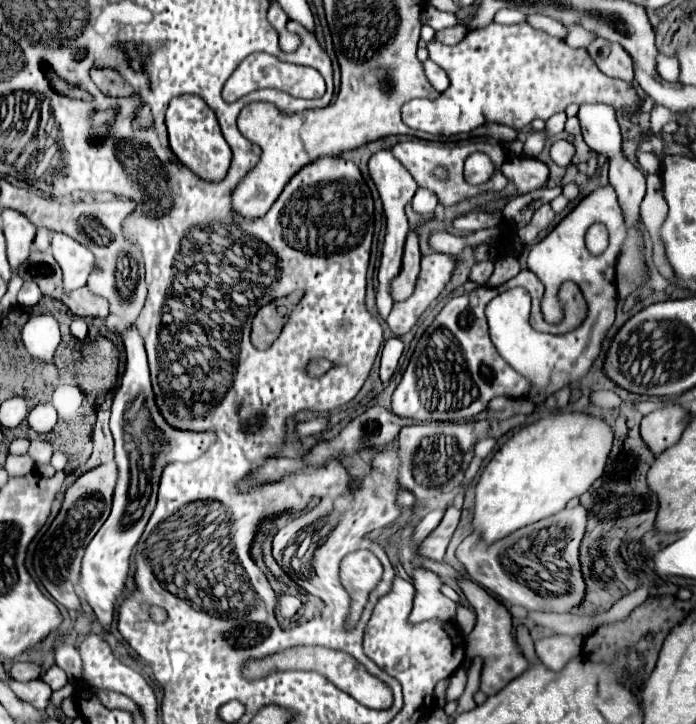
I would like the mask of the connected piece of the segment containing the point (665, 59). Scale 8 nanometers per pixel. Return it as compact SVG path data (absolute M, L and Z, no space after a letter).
M657 56L657 70L659 74L669 80L669 82L677 82L677 76L679 76L679 62L677 58L669 58L669 56Z

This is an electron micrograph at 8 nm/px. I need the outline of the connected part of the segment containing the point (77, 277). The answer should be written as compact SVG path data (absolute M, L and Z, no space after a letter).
M65 234L51 236L51 254L61 266L63 284L67 290L85 286L87 276L93 268L93 254Z

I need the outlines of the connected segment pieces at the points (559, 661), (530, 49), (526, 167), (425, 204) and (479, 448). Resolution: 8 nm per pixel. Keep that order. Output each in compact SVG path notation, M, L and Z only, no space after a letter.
M549 636L543 640L535 642L535 652L539 660L551 668L551 670L561 670L573 656L577 656L583 648L583 640L577 636Z
M491 22L483 28L469 30L457 46L429 42L427 48L429 58L447 72L451 84L437 100L411 100L403 106L403 122L413 130L421 130L435 136L453 136L471 132L487 122L497 122L521 130L535 118L547 120L557 112L565 112L565 108L571 104L571 96L575 96L573 92L577 92L577 86L591 86L593 92L599 92L599 96L613 96L613 100L631 100L631 114L641 112L641 96L637 94L633 84L605 76L601 70L597 70L593 60L589 60L585 48L571 48L565 40L549 36L543 30L535 30L527 22L509 26Z
M511 156L503 164L503 174L515 184L517 194L529 194L533 190L539 190L549 180L549 168L529 156Z
M419 188L417 194L411 200L411 206L415 208L415 212L419 214L431 214L437 206L437 194L429 188Z
M485 438L485 440L477 442L477 446L475 446L475 456L481 458L481 460L485 460L487 454L493 450L493 446L495 446L495 440L493 440L493 438Z

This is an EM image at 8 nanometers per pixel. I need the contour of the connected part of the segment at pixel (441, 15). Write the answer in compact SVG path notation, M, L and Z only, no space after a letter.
M425 6L423 12L421 12L421 24L427 24L431 26L433 30L443 30L443 28L451 28L451 26L457 26L457 18L455 14L449 14L449 12L439 12L437 8L433 6Z

